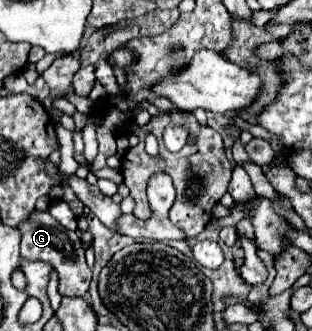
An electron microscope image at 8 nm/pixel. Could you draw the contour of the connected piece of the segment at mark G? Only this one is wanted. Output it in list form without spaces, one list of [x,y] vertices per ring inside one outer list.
[[[33,210],[25,222],[19,224],[21,230],[21,256],[25,260],[43,260],[49,262],[59,274],[59,294],[61,296],[83,296],[89,290],[91,270],[85,262],[85,250],[79,244],[75,232],[59,226],[49,212]]]

